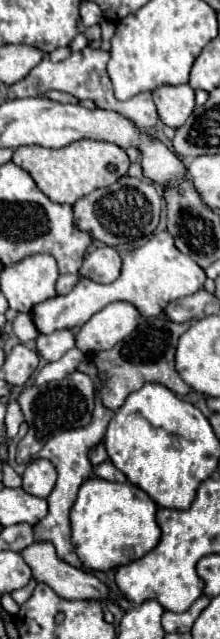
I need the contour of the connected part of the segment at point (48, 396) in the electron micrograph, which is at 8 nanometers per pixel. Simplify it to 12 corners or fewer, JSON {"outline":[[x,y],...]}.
{"outline":[[72,372],[26,386],[18,404],[28,434],[18,464],[28,464],[50,436],[88,426],[94,380]]}

